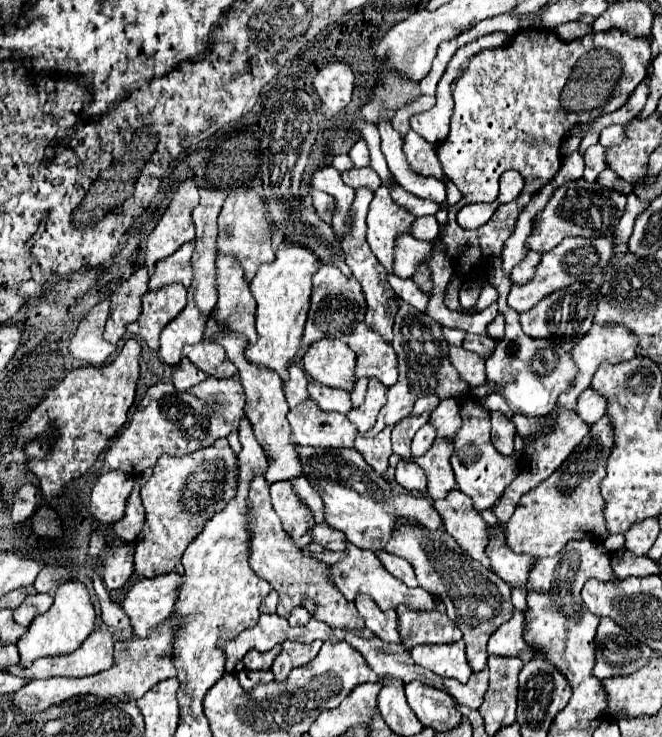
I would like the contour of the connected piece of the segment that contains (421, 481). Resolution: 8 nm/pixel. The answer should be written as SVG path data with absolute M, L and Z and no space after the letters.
M398 462L394 480L406 490L418 490L424 496L428 496L426 494L426 474L416 462Z

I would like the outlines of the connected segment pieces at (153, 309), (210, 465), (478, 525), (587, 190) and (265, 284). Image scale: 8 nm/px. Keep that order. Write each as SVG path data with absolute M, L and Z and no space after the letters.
M170 284L158 292L146 292L142 298L142 314L136 324L128 326L132 336L144 340L150 350L158 352L158 338L164 326L174 320L186 306L186 288Z
M218 438L214 446L192 454L172 458L160 456L152 478L142 486L140 498L146 508L146 526L134 542L136 572L150 578L168 572L182 572L182 554L188 542L198 534L208 518L220 512L236 490L236 454L226 438Z
M452 490L450 496L434 502L434 508L440 512L446 532L460 544L460 548L466 554L470 554L474 560L490 568L488 558L484 554L484 548L488 544L486 538L488 526L482 520L480 512L474 510L472 500L460 490Z
M584 178L566 182L552 194L550 202L540 212L540 218L534 218L534 232L528 240L528 246L530 250L548 252L558 246L566 236L612 236L618 228L620 216L624 214L624 206L624 194L618 194L616 190L606 190L604 186L598 186L598 182L586 182Z
M280 244L276 252L276 260L272 264L262 264L250 282L250 290L256 298L256 330L258 342L246 348L246 358L254 366L270 368L280 374L286 382L288 368L292 358L302 346L302 330L310 306L310 290L312 290L312 274L318 270L320 260L306 248Z

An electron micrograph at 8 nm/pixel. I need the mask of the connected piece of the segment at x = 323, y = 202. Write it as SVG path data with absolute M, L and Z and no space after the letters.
M315 189L312 190L311 194L312 204L314 204L320 219L324 220L324 222L330 222L332 210L334 210L334 198L330 194L326 194L326 192L320 192L320 190Z

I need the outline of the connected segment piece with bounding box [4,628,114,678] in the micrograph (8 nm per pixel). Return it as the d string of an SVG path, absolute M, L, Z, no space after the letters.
M98 628L94 630L86 642L72 654L66 656L56 656L56 658L40 658L38 662L34 662L30 668L22 668L22 666L10 666L4 668L10 674L22 676L22 678L51 678L51 677L85 677L90 674L98 674L102 670L108 670L114 664L114 634L108 628Z

